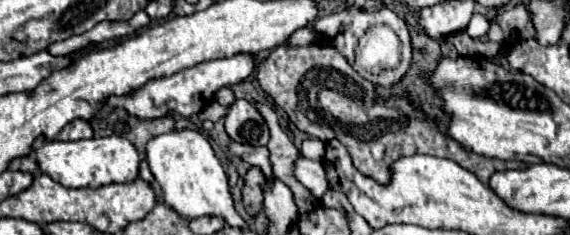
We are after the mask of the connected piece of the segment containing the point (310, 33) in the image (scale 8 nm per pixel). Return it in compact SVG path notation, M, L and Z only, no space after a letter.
M306 25L302 29L298 29L296 33L292 33L292 37L288 39L290 45L312 45L318 41L318 33L312 25Z

